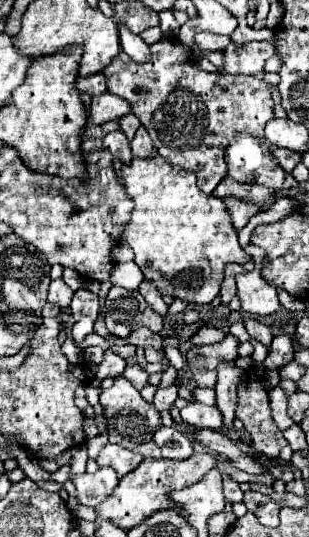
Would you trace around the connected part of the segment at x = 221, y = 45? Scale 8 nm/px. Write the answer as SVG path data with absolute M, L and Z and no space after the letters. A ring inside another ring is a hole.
M199 31L195 35L195 45L201 49L201 53L213 53L213 51L225 51L225 47L229 45L229 37L227 35L217 35L217 33L205 33Z

